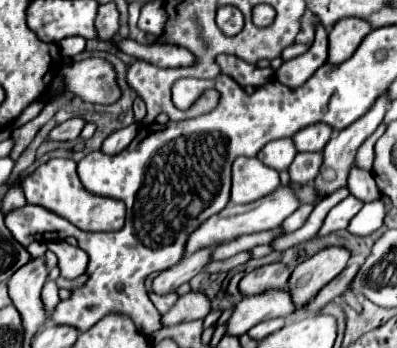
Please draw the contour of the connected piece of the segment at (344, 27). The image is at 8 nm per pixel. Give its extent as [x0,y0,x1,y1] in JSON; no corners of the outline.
[328,18,372,64]

